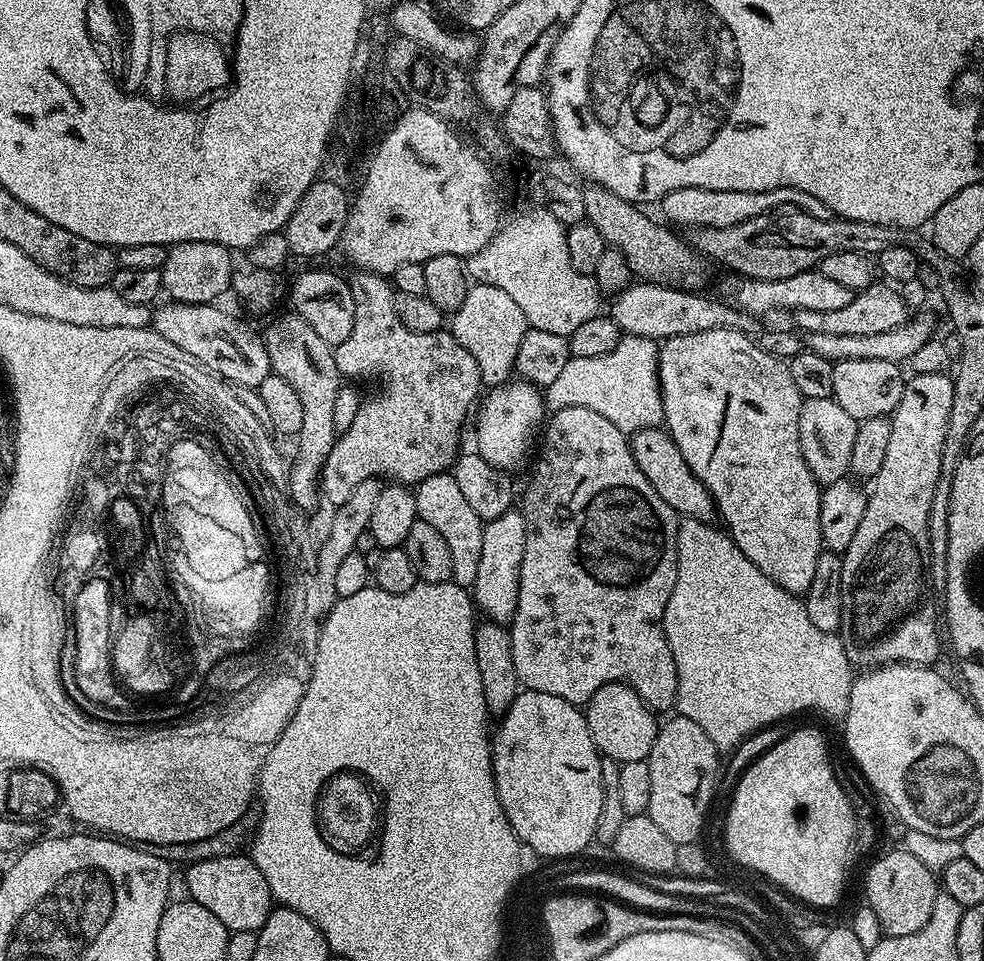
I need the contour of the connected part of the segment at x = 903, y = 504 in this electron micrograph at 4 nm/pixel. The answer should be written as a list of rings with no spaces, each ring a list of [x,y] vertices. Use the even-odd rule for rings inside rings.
[[[948,372],[942,374],[912,374],[904,381],[902,390],[902,402],[892,412],[890,417],[890,443],[886,445],[886,459],[883,460],[878,474],[874,477],[874,483],[868,492],[866,502],[866,514],[862,514],[862,523],[854,534],[854,542],[845,548],[842,553],[842,622],[840,623],[839,638],[844,644],[846,658],[849,664],[860,670],[871,670],[886,664],[903,662],[905,664],[918,664],[932,666],[940,656],[940,636],[942,640],[942,628],[936,625],[936,608],[938,612],[938,600],[934,595],[934,589],[928,579],[928,559],[930,558],[930,542],[927,538],[927,516],[930,510],[930,502],[933,497],[934,486],[937,485],[939,467],[941,465],[943,443],[946,439],[947,422],[950,420],[950,406],[953,405],[954,380]]]

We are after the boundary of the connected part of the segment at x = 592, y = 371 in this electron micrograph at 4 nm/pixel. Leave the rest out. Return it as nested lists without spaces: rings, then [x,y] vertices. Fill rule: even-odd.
[[[624,334],[618,346],[614,346],[610,354],[602,354],[602,358],[572,356],[558,373],[558,378],[547,384],[543,397],[552,412],[566,406],[586,406],[586,410],[594,410],[602,414],[602,418],[614,422],[614,426],[625,434],[657,427],[664,418],[657,341]]]

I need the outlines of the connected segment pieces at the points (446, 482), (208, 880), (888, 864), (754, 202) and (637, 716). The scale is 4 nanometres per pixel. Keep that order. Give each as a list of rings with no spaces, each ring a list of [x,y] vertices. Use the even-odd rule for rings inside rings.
[[[439,472],[426,478],[421,484],[415,485],[414,491],[416,493],[417,517],[430,522],[430,526],[434,526],[434,530],[438,530],[438,534],[442,534],[442,539],[446,541],[446,547],[450,550],[451,583],[471,589],[478,578],[478,561],[482,559],[482,534],[485,521],[480,520],[478,514],[474,514],[474,509],[470,506],[470,502],[466,502],[466,497],[462,494],[458,482],[448,472]]]
[[[239,854],[230,857],[209,858],[197,864],[187,865],[185,872],[188,872],[184,876],[185,882],[188,883],[187,895],[194,902],[198,902],[198,906],[206,906],[206,910],[210,910],[210,914],[214,914],[214,918],[218,918],[218,922],[222,922],[222,926],[226,926],[229,933],[257,933],[272,912],[274,901],[270,894],[270,886],[266,886],[266,878],[262,878],[262,870],[258,870],[251,855]]]
[[[897,850],[880,856],[868,868],[868,877],[864,880],[864,892],[868,895],[867,907],[878,914],[884,936],[905,936],[922,930],[930,922],[934,902],[938,895],[938,880],[933,869],[922,866],[914,854]]]
[[[683,188],[666,194],[658,202],[659,215],[669,225],[684,224],[685,229],[694,227],[728,227],[737,226],[747,219],[758,218],[766,214],[772,208],[789,204],[804,210],[806,214],[814,218],[830,219],[832,212],[826,206],[826,202],[818,202],[814,194],[806,194],[802,190],[793,188],[779,188],[778,190],[766,190],[765,192],[751,192],[750,190],[702,190],[701,188]]]
[[[607,684],[602,686],[588,699],[586,715],[588,717],[588,729],[594,738],[594,746],[600,751],[601,757],[615,760],[619,765],[648,759],[650,750],[656,741],[658,716],[645,704],[644,699],[631,686],[628,684]]]

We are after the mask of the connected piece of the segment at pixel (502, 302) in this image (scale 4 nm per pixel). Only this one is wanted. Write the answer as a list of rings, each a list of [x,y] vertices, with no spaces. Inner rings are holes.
[[[489,284],[471,285],[465,301],[450,320],[452,336],[470,351],[470,356],[478,363],[481,383],[488,388],[499,387],[511,379],[510,374],[515,371],[518,350],[527,329],[525,314],[514,298]]]

